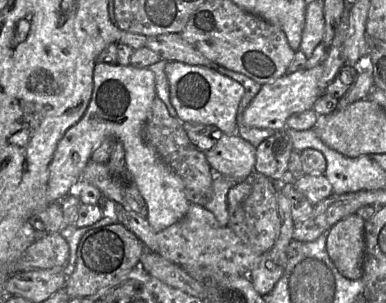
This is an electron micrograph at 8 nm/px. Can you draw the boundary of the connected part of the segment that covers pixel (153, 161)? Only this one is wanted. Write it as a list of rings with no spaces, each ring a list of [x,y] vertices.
[[[98,63],[93,71],[93,91],[88,107],[82,118],[69,128],[59,141],[49,165],[49,179],[46,189],[48,202],[60,202],[68,194],[76,192],[82,183],[82,173],[91,160],[94,149],[107,137],[114,137],[121,142],[125,151],[125,167],[132,174],[136,185],[147,205],[147,220],[152,229],[158,233],[180,221],[187,213],[190,202],[185,196],[182,179],[169,168],[146,144],[143,138],[144,127],[147,123],[151,106],[156,97],[154,73],[148,68],[136,68],[131,65]]]

